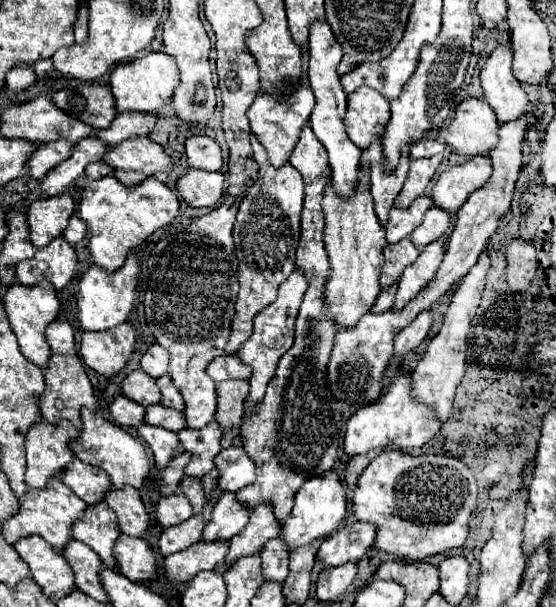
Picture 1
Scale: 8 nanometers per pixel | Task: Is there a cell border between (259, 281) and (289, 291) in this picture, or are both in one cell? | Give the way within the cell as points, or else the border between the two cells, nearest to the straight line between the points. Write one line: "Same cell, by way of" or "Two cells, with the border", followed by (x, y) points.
Two cells, with the border (250, 336), (253, 334), (254, 318), (267, 305), (275, 302), (281, 283), (284, 283), (289, 278), (289, 275), (296, 270)

